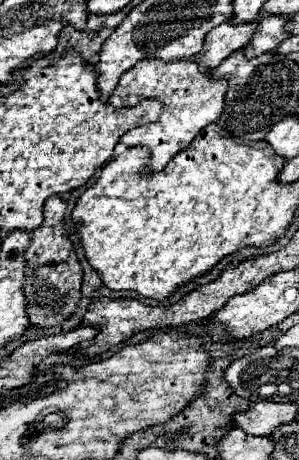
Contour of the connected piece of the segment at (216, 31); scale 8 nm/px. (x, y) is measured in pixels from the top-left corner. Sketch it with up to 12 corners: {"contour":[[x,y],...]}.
{"contour":[[225,22],[205,36],[203,50],[191,56],[201,72],[211,72],[241,50],[257,22]]}

